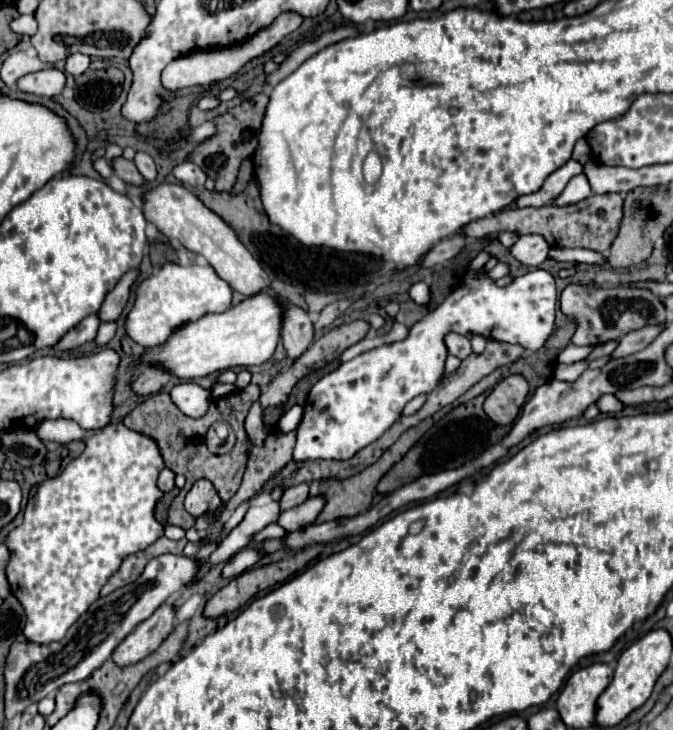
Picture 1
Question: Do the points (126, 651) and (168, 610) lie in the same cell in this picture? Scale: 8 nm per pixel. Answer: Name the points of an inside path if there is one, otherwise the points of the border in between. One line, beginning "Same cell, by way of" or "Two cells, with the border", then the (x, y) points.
Same cell, by way of (127, 652), (149, 642)

